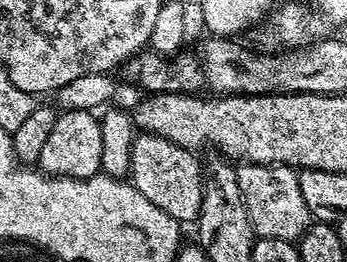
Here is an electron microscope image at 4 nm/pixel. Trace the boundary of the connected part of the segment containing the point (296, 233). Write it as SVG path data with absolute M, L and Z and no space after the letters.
M248 165L237 166L240 195L244 199L244 207L248 207L248 219L252 219L252 227L258 237L268 239L288 239L297 242L310 230L312 218L308 211L308 203L304 203L304 194L300 192L298 173L288 165Z

